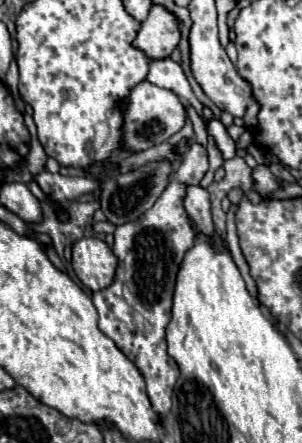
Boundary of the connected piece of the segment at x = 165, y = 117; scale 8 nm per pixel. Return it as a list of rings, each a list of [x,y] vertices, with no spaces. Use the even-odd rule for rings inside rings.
[[[142,81],[124,101],[124,141],[120,141],[120,145],[124,145],[124,151],[132,153],[146,151],[158,143],[168,141],[168,137],[182,129],[184,121],[186,111],[176,93],[156,87],[150,81]]]

